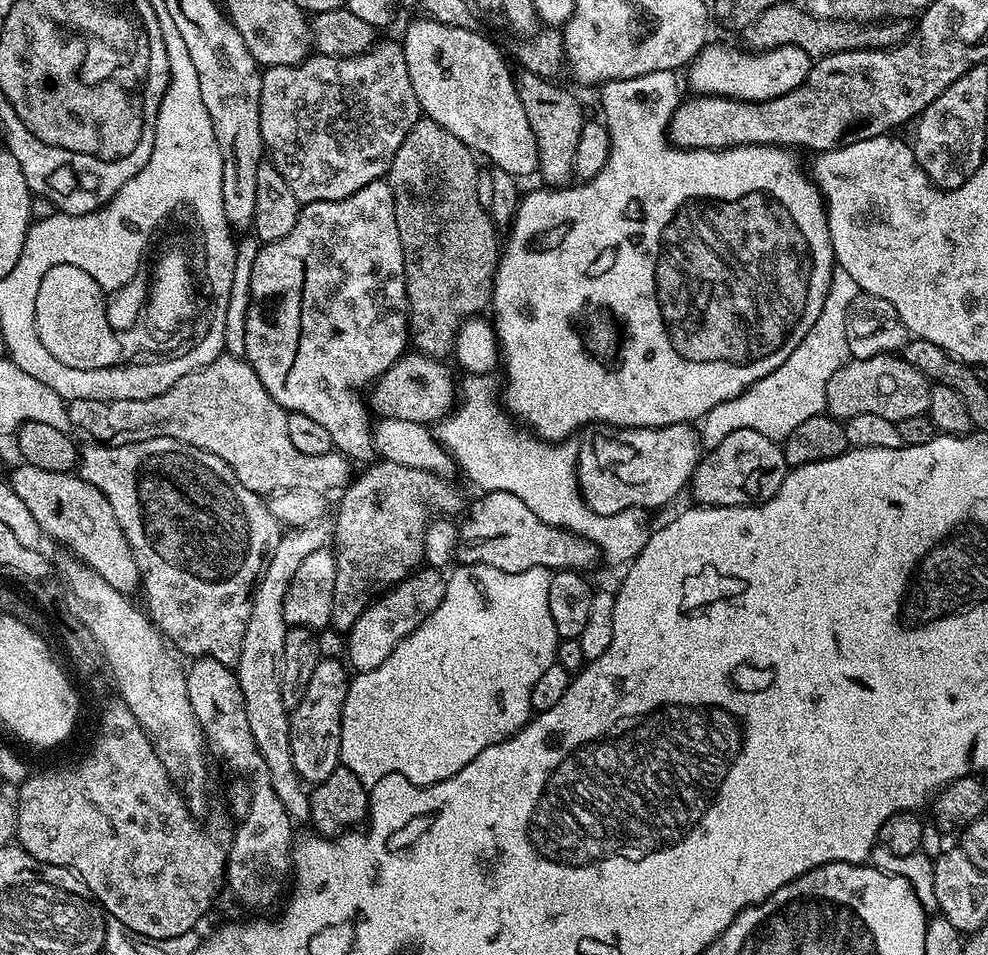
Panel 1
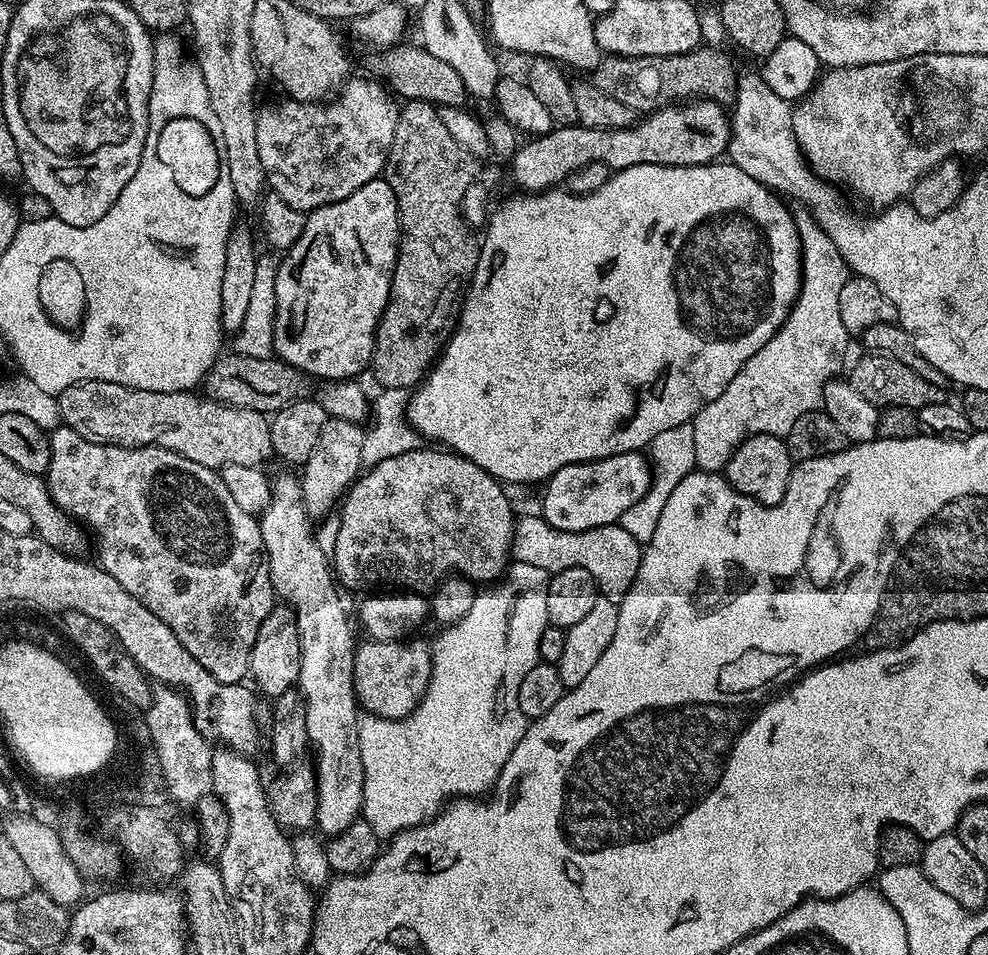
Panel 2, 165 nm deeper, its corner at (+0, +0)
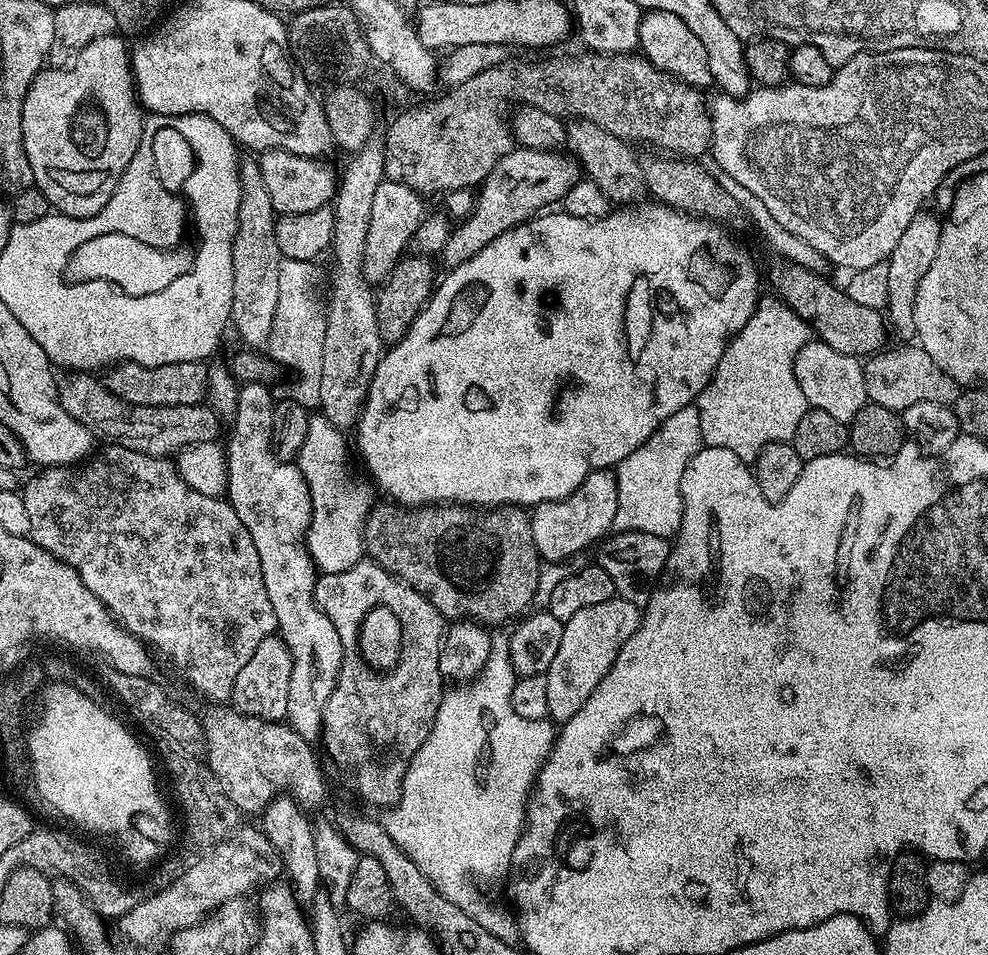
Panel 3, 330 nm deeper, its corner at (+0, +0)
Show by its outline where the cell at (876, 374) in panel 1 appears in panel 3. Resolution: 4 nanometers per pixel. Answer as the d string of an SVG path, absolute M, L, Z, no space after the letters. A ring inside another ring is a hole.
M890 348L881 350L863 361L866 394L871 403L886 406L901 414L917 402L955 405L962 391L961 385L957 384L954 378L950 378L950 374L946 374L946 370L942 370L942 366L938 366L938 362L934 362L934 358L930 358L924 348Z

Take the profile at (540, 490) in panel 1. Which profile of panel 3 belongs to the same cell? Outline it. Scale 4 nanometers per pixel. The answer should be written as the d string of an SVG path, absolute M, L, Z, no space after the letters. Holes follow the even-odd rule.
M312 414L308 418L308 429L306 430L306 442L302 442L302 450L296 455L295 465L300 469L302 478L306 478L306 486L310 490L310 502L312 503L312 521L308 527L308 549L312 555L312 561L316 563L317 569L323 574L342 574L342 570L350 570L350 566L354 566L359 560L365 559L366 553L364 550L364 521L368 518L368 513L373 507L374 499L368 490L369 485L355 484L354 481L348 477L348 448L350 452L350 444L344 441L345 433L341 429L336 428L331 422L327 420L323 414Z

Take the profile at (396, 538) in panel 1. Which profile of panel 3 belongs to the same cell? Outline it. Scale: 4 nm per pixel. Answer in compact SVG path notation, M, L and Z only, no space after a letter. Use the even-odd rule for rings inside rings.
M392 502L384 503L388 504L377 503L369 511L367 520L364 521L365 553L375 564L385 568L387 572L394 573L401 580L405 580L411 588L418 590L444 617L451 618L453 621L475 620L478 624L493 626L492 624L504 624L507 620L513 619L512 621L515 621L517 618L523 617L533 607L533 605L531 606L532 599L535 598L536 591L540 588L540 567L542 567L542 561L538 546L534 546L534 530L532 529L531 515L523 507L515 504L505 504L491 510L481 510L476 506L447 503L410 508L407 506L397 506Z

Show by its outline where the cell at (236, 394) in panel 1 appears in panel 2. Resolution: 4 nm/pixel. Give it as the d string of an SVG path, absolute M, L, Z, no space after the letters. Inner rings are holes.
M87 380L78 382L74 386L66 386L66 390L62 390L56 396L56 402L60 408L63 427L82 434L82 438L95 444L117 444L123 448L141 446L165 448L190 458L190 462L198 462L202 466L217 470L226 467L227 464L260 468L268 459L273 459L270 420L265 413L235 408L229 404L219 404L217 400L212 400L206 395L197 394L195 396L196 394L192 390L151 392L150 390L118 386L114 382Z

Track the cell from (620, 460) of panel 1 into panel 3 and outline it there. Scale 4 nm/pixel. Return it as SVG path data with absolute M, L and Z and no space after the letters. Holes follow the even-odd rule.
M606 468L591 472L566 498L535 505L530 515L541 561L564 560L583 548L591 549L613 531L614 514L618 514L618 482L615 471Z

